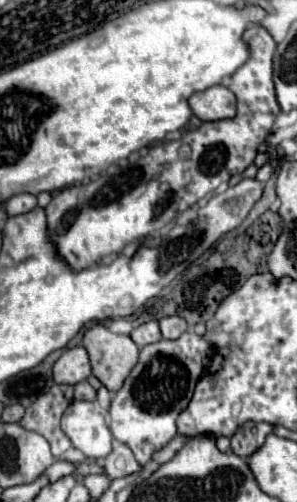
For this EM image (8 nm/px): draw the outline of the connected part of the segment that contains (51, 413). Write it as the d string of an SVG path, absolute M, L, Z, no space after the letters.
M54 385L26 409L26 415L20 421L24 429L40 433L50 443L54 457L62 457L64 451L72 447L70 439L60 429L60 417L72 403L72 395L72 385Z

